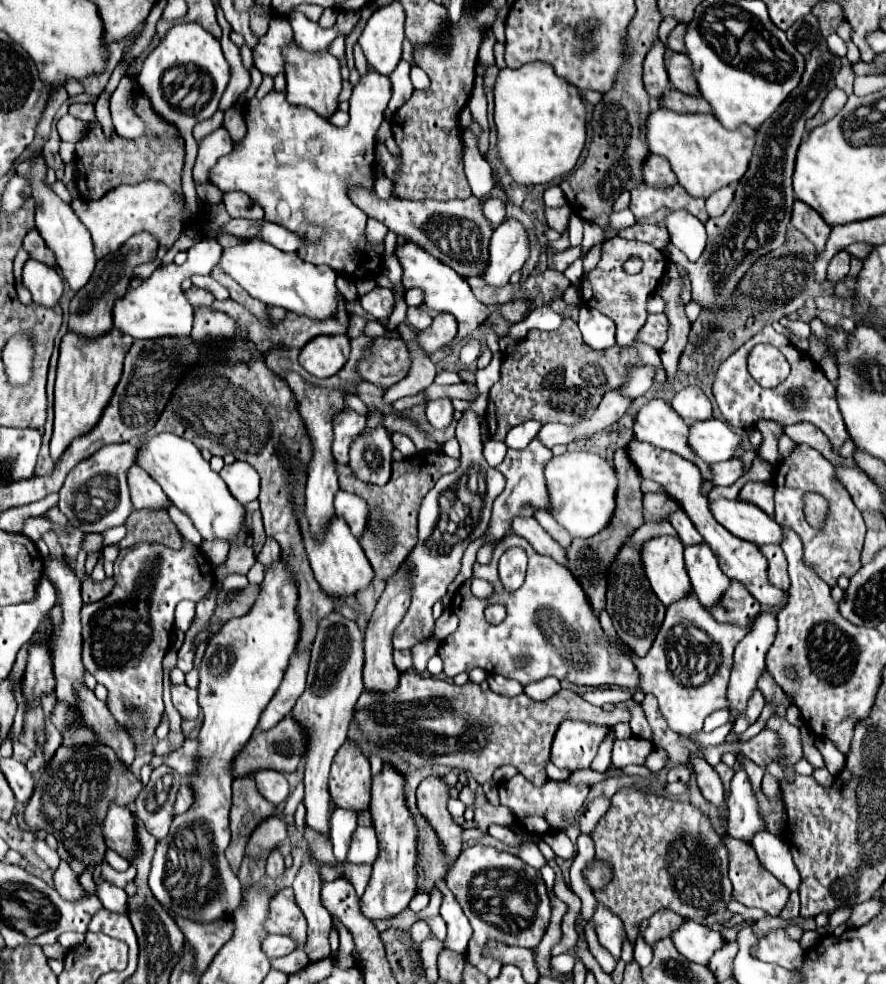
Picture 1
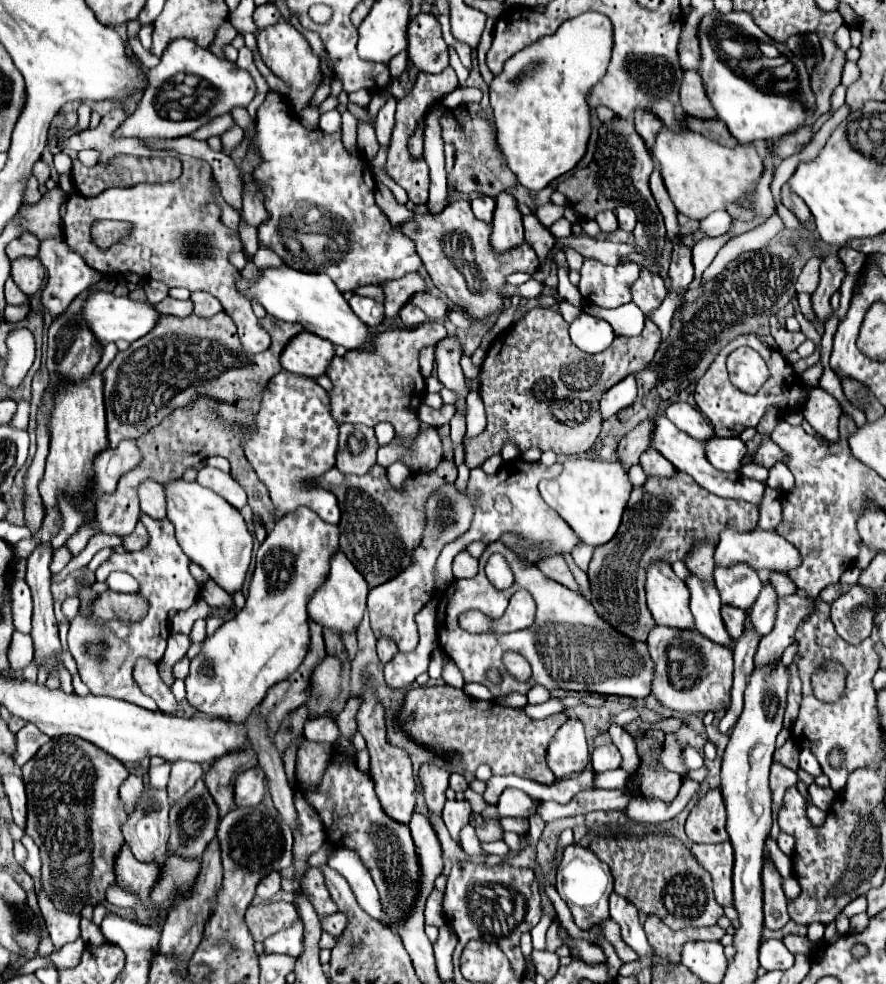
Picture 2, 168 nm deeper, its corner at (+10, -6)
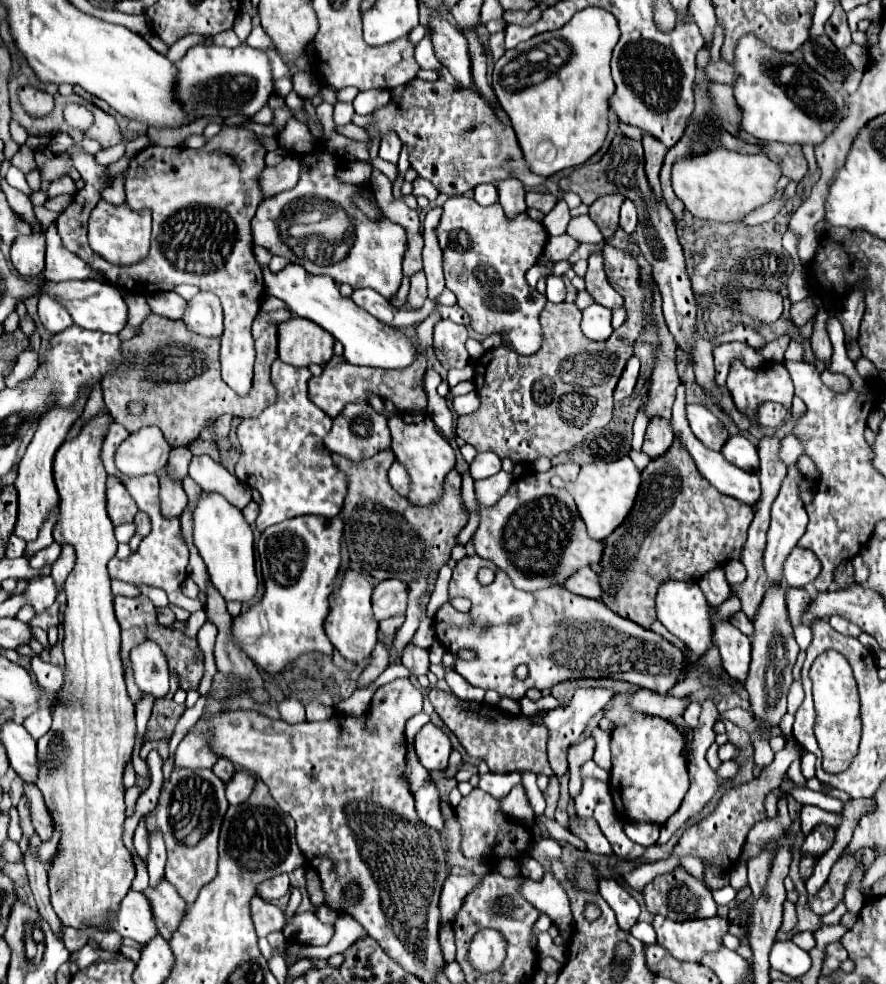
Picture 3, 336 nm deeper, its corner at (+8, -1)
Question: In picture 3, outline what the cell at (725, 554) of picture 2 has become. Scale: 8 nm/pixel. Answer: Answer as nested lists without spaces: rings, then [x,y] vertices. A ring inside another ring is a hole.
[[[794,546],[784,562],[784,580],[788,586],[806,586],[820,572],[820,560],[810,550]]]

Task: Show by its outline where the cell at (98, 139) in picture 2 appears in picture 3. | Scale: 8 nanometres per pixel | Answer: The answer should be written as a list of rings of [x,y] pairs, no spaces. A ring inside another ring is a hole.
[[[222,126],[220,134],[198,150],[184,146],[150,146],[130,156],[128,166],[122,172],[128,208],[152,212],[150,252],[130,266],[106,262],[90,248],[86,238],[90,212],[102,200],[102,190],[114,184],[116,174],[108,178],[108,168],[80,150],[78,144],[72,144],[68,152],[72,154],[74,168],[80,172],[84,186],[74,194],[72,204],[56,220],[64,248],[104,274],[108,282],[120,284],[130,292],[168,292],[178,284],[192,284],[200,290],[214,292],[224,308],[220,348],[222,378],[232,390],[246,394],[252,386],[256,360],[250,326],[260,310],[264,294],[262,270],[254,258],[250,236],[250,220],[262,200],[258,176],[266,166],[266,150],[256,142],[256,134],[238,126]]]

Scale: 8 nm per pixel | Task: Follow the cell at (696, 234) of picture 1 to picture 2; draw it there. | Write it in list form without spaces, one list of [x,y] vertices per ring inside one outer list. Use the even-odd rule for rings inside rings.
[[[716,211],[716,213],[712,213],[710,217],[706,217],[700,223],[700,229],[706,231],[710,237],[724,235],[724,233],[728,233],[732,229],[732,217],[726,211]]]

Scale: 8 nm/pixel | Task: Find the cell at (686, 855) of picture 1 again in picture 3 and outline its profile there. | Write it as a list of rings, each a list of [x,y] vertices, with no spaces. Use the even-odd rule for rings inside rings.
[[[682,866],[674,868],[672,872],[656,876],[652,882],[648,882],[642,890],[644,902],[648,912],[652,914],[662,914],[670,920],[692,920],[692,918],[712,918],[716,916],[716,902],[712,898],[712,892],[706,888],[706,884],[692,874],[688,874]],[[674,890],[674,894],[670,894]]]

